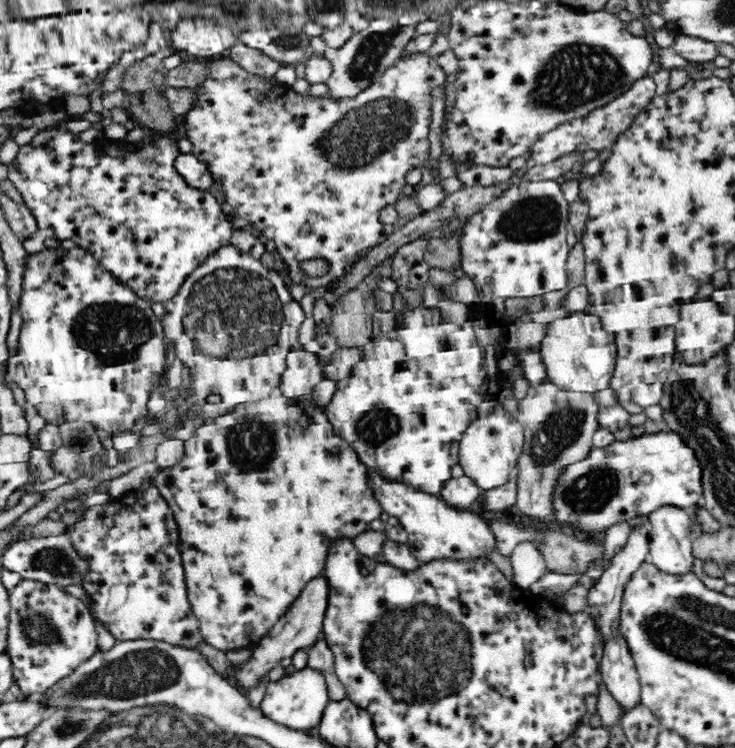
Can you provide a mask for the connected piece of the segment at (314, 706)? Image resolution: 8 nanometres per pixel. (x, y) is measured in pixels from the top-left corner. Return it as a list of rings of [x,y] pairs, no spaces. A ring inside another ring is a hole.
[[[306,666],[295,673],[286,675],[278,682],[269,680],[265,685],[259,709],[262,715],[274,724],[293,731],[305,732],[307,729],[318,727],[323,710],[330,700],[324,675]]]

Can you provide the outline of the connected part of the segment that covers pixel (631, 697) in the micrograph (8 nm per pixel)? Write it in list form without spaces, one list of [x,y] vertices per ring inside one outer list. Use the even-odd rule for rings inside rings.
[[[618,631],[605,642],[601,676],[621,707],[632,708],[640,701],[640,683],[635,655],[627,638]]]

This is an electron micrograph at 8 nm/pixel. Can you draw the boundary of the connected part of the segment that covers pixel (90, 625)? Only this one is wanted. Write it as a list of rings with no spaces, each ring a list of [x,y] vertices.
[[[21,579],[9,591],[9,616],[7,628],[7,646],[4,656],[11,666],[12,682],[18,686],[24,698],[45,693],[51,686],[75,673],[97,651],[98,632],[94,623],[92,610],[82,600],[72,596],[58,585],[37,580]]]

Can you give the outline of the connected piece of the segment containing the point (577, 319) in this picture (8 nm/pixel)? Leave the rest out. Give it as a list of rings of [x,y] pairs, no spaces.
[[[585,310],[572,311],[565,314],[563,318],[555,319],[546,324],[545,336],[537,347],[544,363],[547,378],[561,386],[565,391],[595,393],[609,388],[608,382],[614,370],[616,358],[616,345],[613,337],[602,328],[600,319]]]

